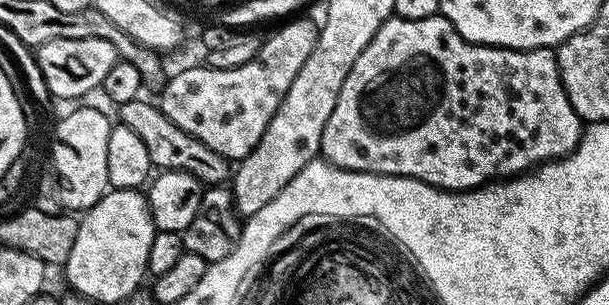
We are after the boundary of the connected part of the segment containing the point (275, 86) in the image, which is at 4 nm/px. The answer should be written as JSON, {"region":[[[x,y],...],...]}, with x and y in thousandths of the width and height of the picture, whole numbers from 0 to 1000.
{"region":[[[481,59],[468,72],[442,128],[427,144],[424,174],[391,226],[351,226],[340,213],[296,233],[269,285],[259,348],[292,423],[305,423],[312,449],[325,449],[332,475],[345,475],[351,502],[376,528],[392,528],[414,498],[437,436],[437,410],[450,384],[456,344],[470,318],[489,226],[502,213],[502,187],[516,174],[521,79],[506,62]]]}

